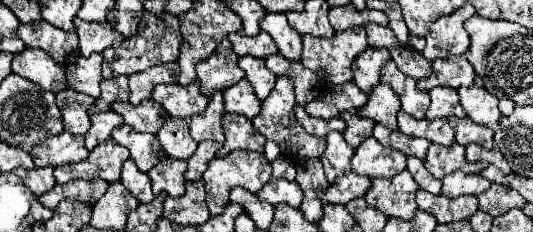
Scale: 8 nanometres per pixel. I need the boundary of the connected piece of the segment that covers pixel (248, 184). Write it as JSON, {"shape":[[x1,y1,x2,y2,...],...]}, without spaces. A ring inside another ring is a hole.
{"shape":[[234,150,224,158,214,158,208,164,208,170,204,172,204,182,206,182,206,202,212,214,222,214,224,208,230,204,228,196,230,190,234,186,242,186,250,192,258,192,262,186,266,186,266,182,270,182,270,162,264,158,264,154,256,154,256,152,248,152,248,150]]}

